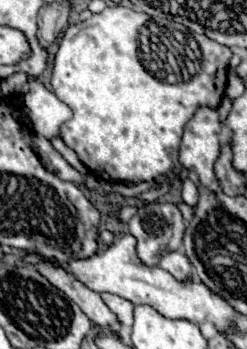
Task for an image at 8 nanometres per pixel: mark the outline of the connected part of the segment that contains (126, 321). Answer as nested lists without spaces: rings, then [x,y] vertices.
[[[104,292],[100,296],[102,296],[104,304],[118,316],[120,324],[124,328],[132,328],[132,310],[134,310],[134,304],[124,300],[124,298],[120,298],[120,296],[116,296],[116,294],[108,294],[108,292]]]

